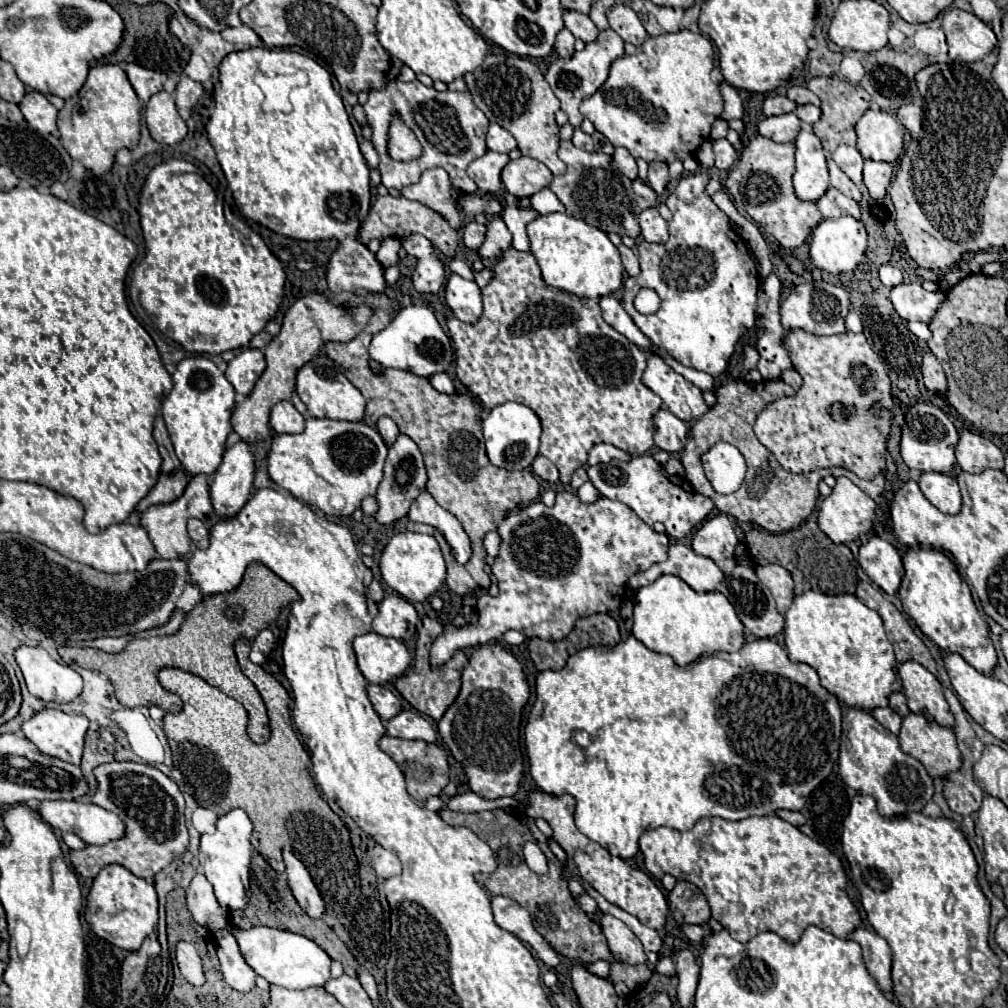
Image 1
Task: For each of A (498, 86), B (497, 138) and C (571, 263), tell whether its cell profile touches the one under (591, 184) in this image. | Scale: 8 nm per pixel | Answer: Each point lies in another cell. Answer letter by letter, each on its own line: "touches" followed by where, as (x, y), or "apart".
A: touches (561, 159)
B: apart
C: touches (587, 223)

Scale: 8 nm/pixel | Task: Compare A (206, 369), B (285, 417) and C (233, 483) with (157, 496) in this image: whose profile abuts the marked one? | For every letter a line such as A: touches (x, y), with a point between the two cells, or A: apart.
A: touches (186, 472)
B: apart
C: apart

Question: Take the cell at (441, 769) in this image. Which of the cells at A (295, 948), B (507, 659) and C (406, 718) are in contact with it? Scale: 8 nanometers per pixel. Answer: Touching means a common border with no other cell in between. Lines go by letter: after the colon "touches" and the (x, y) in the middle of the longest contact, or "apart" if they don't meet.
A: apart
B: touches (447, 751)
C: touches (410, 738)

